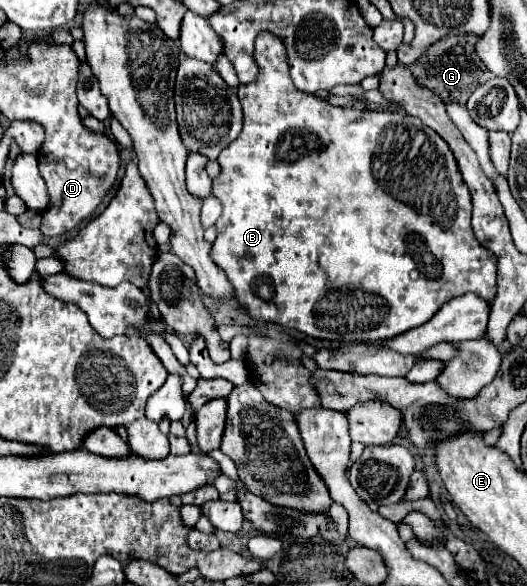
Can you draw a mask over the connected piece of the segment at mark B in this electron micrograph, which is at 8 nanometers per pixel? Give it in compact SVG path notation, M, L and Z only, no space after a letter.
M267 31L259 33L255 39L255 61L261 69L259 79L255 83L239 87L243 131L225 151L221 151L217 159L221 165L221 173L213 179L213 193L221 199L223 213L215 223L217 239L211 249L211 259L225 271L227 279L235 287L237 301L249 311L249 315L255 319L279 323L287 329L295 329L317 339L377 343L423 325L439 311L445 301L453 297L477 293L483 299L493 301L497 283L497 259L489 249L481 247L473 235L469 189L465 187L465 181L457 171L457 163L447 143L419 119L413 119L411 115L405 115L401 111L391 113L357 107L335 107L329 101L299 91L289 77L283 43L279 41L279 37Z

